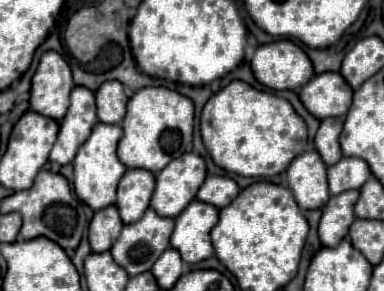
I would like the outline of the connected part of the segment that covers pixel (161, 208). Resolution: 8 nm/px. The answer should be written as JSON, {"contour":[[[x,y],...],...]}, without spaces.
{"contour":[[[184,153],[184,157],[170,161],[156,175],[156,189],[150,207],[162,217],[176,217],[196,197],[204,179],[204,159],[196,153]]]}

